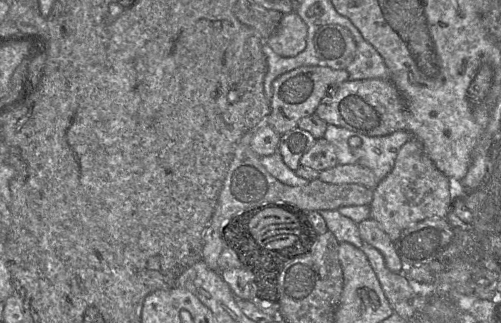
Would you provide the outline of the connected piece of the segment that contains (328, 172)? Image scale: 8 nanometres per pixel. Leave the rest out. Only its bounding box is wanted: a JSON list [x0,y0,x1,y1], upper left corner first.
[318,163,378,189]

